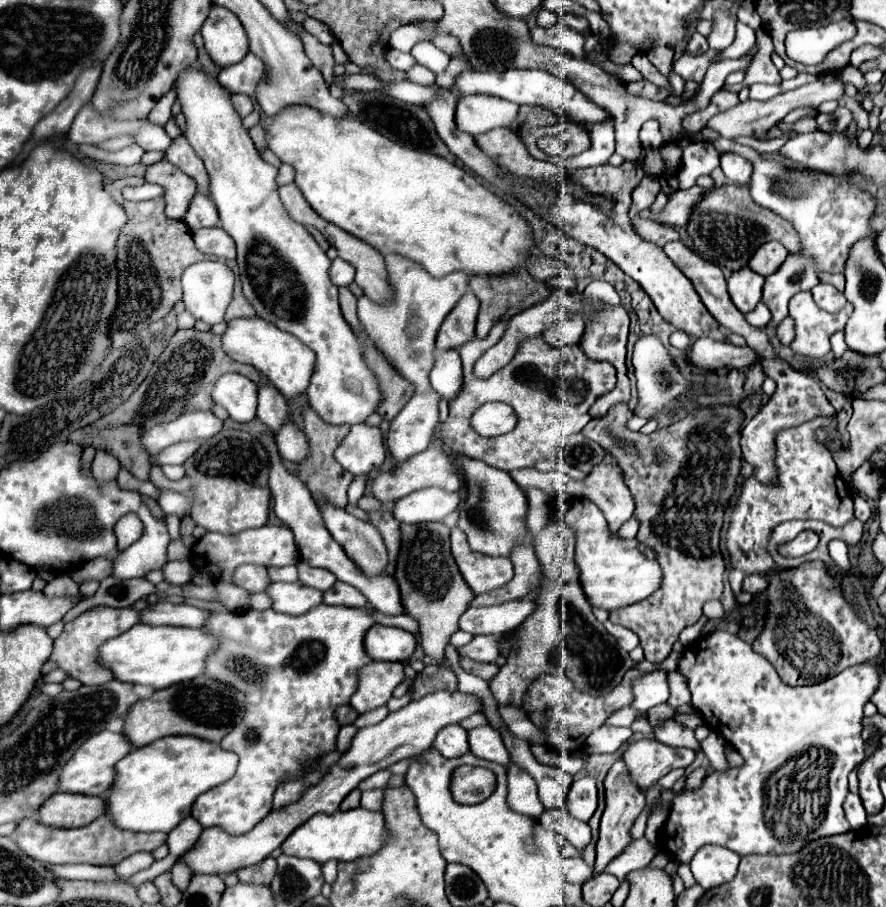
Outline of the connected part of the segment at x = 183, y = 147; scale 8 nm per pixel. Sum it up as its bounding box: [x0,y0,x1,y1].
[166,134,208,194]

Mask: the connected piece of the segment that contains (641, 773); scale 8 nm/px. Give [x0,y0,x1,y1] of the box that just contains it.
[624,738,696,790]

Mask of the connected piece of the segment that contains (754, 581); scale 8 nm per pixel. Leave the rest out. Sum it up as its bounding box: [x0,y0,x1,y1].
[742,572,768,594]

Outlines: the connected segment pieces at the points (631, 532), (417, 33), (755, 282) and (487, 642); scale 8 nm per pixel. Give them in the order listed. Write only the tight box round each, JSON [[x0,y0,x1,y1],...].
[[618,516,638,540],[390,24,433,52],[728,266,764,312],[458,634,500,662]]

